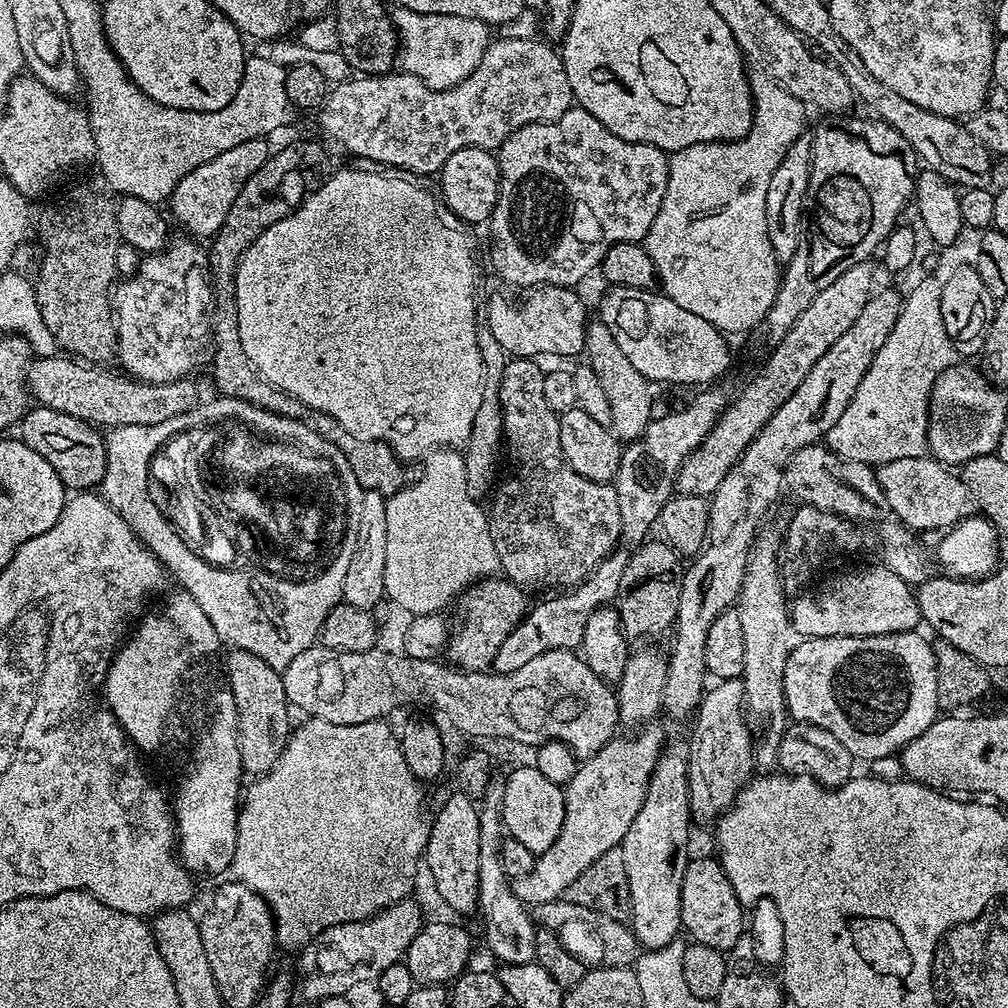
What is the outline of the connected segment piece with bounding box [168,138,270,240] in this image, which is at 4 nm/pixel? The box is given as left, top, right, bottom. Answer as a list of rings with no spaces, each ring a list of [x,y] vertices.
[[[258,138],[234,146],[233,149],[218,154],[218,157],[212,158],[210,162],[203,163],[186,173],[177,182],[175,190],[168,199],[168,206],[175,220],[189,231],[187,233],[191,237],[206,240],[215,236],[226,220],[226,216],[230,214],[230,208],[234,206],[234,201],[238,198],[242,186],[268,160],[270,147],[268,148],[267,144],[265,139]]]

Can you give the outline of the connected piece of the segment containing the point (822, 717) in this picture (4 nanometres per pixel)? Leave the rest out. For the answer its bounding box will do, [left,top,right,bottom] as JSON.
[784,631,941,762]

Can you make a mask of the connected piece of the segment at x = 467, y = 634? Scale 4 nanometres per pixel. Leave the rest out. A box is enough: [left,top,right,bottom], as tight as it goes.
[446,578,530,672]

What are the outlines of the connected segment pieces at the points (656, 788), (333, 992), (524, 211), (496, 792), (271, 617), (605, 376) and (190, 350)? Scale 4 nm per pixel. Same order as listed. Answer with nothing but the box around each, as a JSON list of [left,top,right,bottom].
[[620,739,692,950],[298,898,420,1000],[490,106,669,290],[478,786,537,964],[98,395,365,670],[584,318,653,444],[110,238,212,384]]

